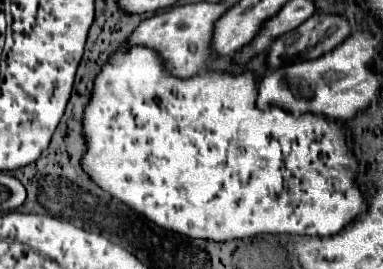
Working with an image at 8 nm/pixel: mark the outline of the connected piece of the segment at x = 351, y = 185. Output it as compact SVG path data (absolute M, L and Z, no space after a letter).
M134 46L132 50L122 52L118 50L104 66L104 70L98 74L94 82L92 98L84 110L84 136L88 150L84 154L84 170L92 176L92 180L130 206L132 210L144 214L158 226L166 230L174 230L178 234L190 236L190 238L206 238L216 242L226 242L234 238L252 238L258 234L300 234L300 236L332 236L338 234L352 218L362 214L366 210L362 192L356 186L356 178L360 174L360 164L350 152L350 146L346 142L346 134L340 128L338 122L330 118L322 118L316 114L304 114L304 116L292 116L280 108L270 108L268 112L262 112L256 108L256 82L250 72L242 74L220 74L220 72L200 72L194 78L180 80L170 74L166 74L166 68L160 62L160 56L154 50L148 50L144 46Z

